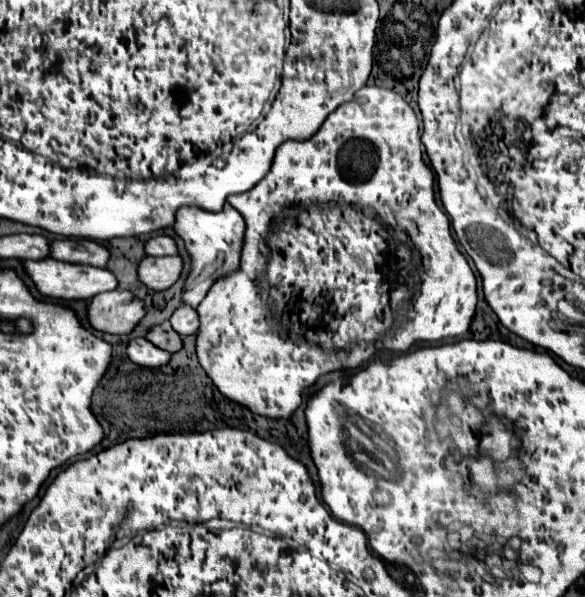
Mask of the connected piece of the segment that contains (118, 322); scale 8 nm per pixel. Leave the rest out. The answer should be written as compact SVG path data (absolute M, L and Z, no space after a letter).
M128 290L96 294L86 306L90 326L108 334L130 334L144 318L144 312L144 302L134 298Z

